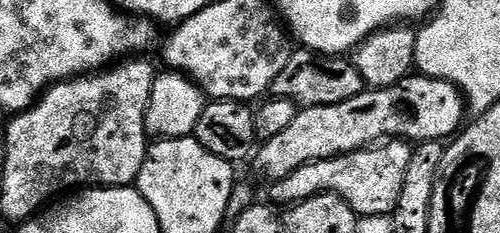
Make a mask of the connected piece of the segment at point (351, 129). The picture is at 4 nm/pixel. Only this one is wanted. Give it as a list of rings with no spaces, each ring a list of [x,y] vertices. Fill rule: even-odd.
[[[411,74],[396,86],[363,90],[356,98],[336,106],[316,106],[298,111],[296,118],[276,138],[268,138],[257,149],[252,165],[273,182],[288,178],[300,166],[333,156],[343,156],[361,148],[369,148],[391,138],[407,142],[436,140],[446,142],[463,127],[462,115],[468,105],[458,87],[447,80]]]

